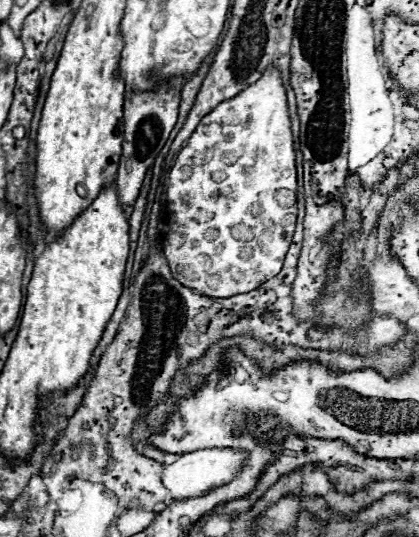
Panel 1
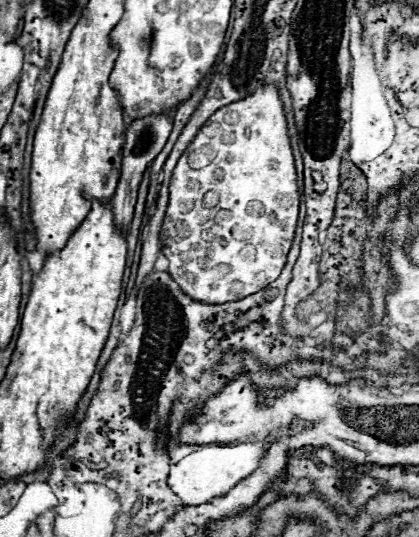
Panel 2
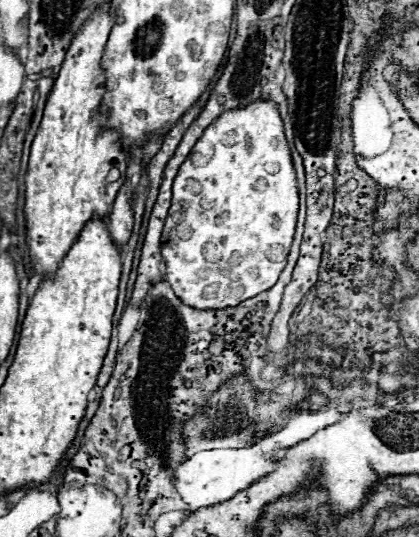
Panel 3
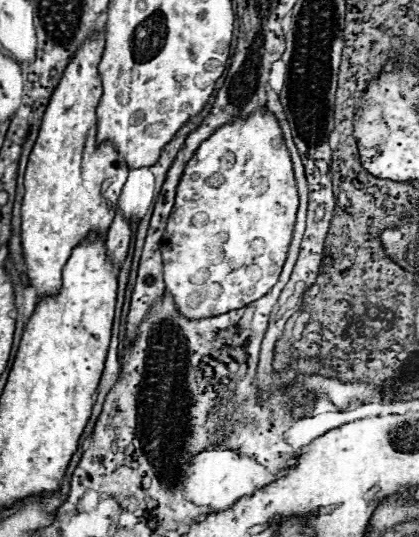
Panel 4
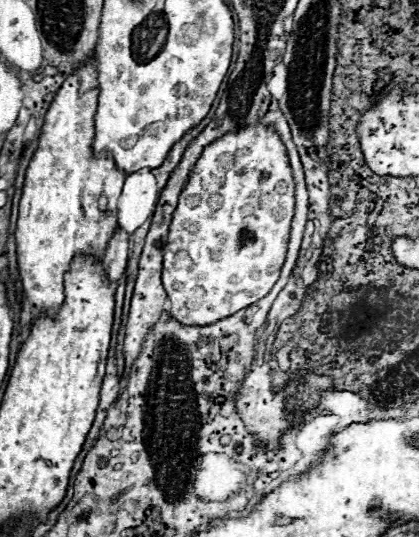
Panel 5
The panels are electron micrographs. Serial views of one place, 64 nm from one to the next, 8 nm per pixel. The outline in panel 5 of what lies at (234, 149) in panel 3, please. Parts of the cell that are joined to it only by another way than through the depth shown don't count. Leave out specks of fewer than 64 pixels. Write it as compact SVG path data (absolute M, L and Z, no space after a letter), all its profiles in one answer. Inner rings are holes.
M262 124L256 126L248 126L242 128L238 132L230 132L226 136L222 136L220 140L212 142L210 146L204 148L200 160L196 162L194 170L190 172L190 178L178 198L178 208L174 212L172 224L170 224L170 234L166 238L166 246L164 246L164 270L162 270L162 282L164 288L168 292L170 298L170 314L174 320L178 320L182 326L202 326L202 324L214 324L214 320L222 320L226 316L232 316L234 312L248 308L250 304L258 302L260 298L264 298L272 286L276 284L278 276L280 276L280 268L284 264L284 256L286 256L286 246L288 246L288 236L290 236L290 222L294 216L294 180L292 180L292 170L290 170L290 162L286 156L286 148L280 142L278 134L274 128L266 128Z

